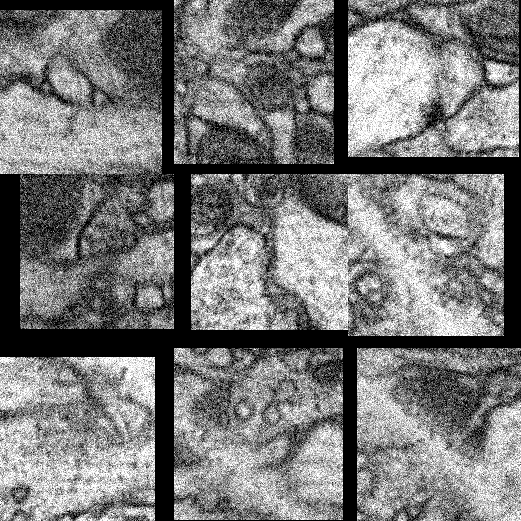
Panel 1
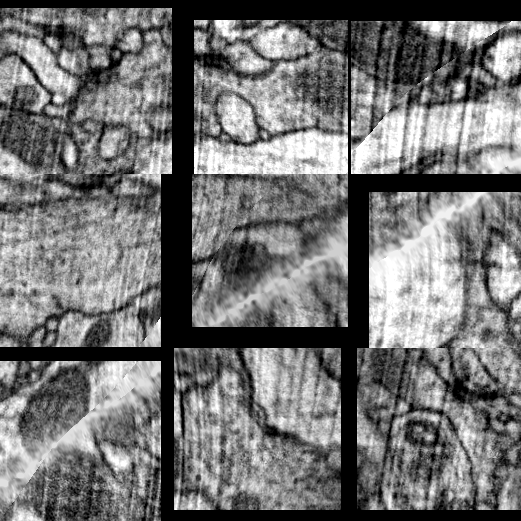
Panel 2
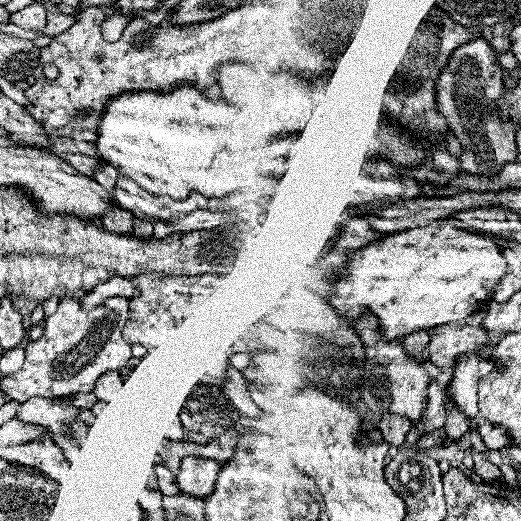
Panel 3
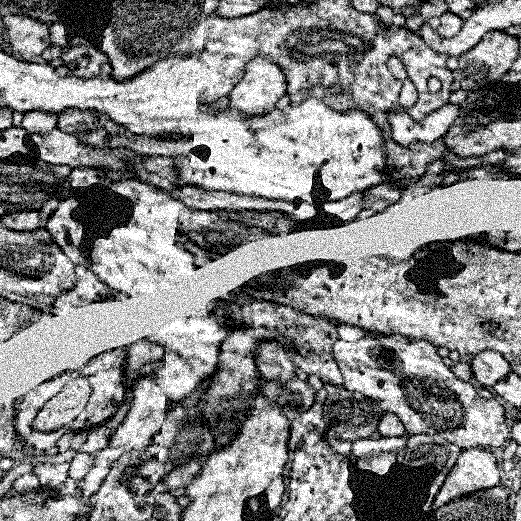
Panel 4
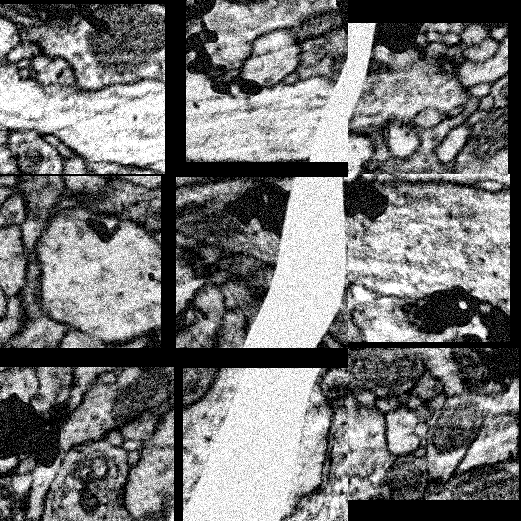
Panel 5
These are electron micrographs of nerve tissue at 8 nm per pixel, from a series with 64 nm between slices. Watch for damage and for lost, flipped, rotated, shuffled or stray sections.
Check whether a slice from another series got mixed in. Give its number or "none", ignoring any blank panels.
none

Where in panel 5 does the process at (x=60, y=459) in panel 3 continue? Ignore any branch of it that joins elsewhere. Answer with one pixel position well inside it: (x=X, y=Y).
(x=496, y=441)

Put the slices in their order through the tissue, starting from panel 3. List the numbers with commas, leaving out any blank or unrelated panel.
3, 1, 4, 5, 2

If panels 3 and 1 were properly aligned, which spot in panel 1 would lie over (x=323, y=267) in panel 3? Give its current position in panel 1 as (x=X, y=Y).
(x=471, y=428)

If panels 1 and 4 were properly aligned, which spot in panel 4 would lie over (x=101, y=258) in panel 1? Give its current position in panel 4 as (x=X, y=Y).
(x=91, y=84)

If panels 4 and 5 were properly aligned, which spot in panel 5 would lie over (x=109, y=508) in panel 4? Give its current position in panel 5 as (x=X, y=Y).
(x=62, y=499)

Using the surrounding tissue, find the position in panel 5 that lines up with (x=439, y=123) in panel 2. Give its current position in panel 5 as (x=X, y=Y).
(x=50, y=104)

